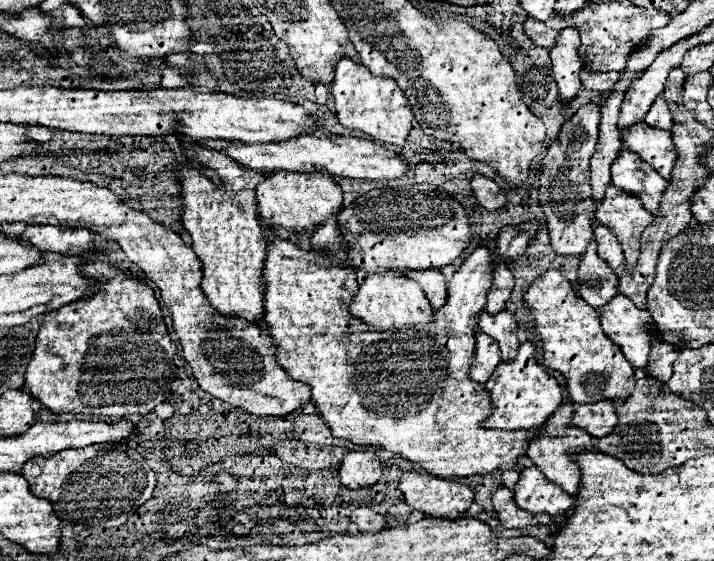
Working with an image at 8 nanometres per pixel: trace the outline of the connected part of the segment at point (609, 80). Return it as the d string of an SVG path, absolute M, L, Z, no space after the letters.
M582 70L580 80L586 90L596 90L596 92L608 92L610 86L616 84L620 72L592 72L592 70Z

